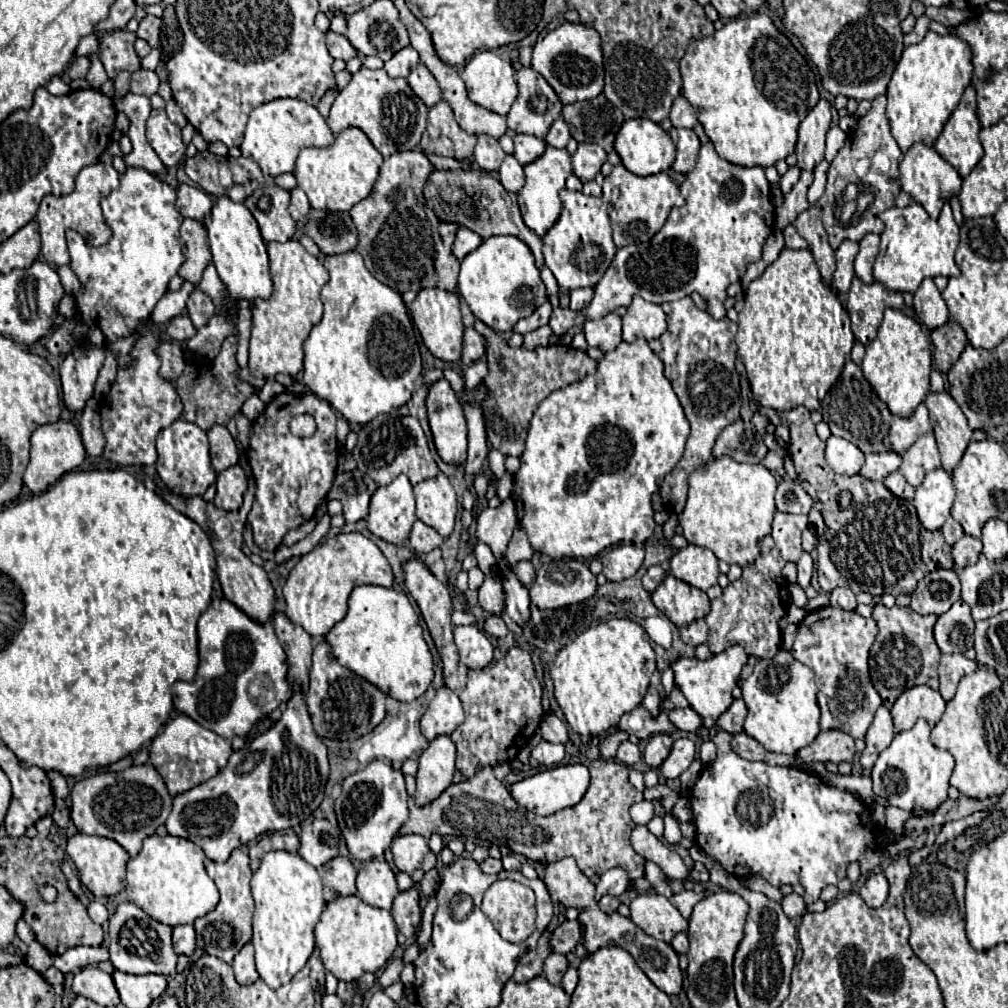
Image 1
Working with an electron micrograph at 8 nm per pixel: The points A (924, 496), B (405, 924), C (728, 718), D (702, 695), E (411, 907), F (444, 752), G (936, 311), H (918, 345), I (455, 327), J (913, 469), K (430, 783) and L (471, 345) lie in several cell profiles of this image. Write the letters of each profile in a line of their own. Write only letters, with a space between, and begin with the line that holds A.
A
B E
C
D
F K
G
H
I
J
L

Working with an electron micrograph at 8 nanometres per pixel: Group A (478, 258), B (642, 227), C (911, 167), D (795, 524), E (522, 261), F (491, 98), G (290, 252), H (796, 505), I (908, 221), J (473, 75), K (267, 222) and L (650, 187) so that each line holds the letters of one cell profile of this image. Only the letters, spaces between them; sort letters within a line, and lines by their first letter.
A E
B L
C
D
F J
G
H
I
K

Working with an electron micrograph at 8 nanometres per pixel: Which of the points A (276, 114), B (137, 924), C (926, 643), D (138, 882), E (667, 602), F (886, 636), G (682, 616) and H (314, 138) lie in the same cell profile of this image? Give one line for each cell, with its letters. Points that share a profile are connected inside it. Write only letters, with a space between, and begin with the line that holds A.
A H
B
C F
D
E G

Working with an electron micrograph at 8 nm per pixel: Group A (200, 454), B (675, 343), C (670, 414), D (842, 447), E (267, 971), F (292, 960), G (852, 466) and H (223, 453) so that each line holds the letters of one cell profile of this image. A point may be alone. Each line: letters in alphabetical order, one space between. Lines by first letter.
A
B
C
D G
E F
H

